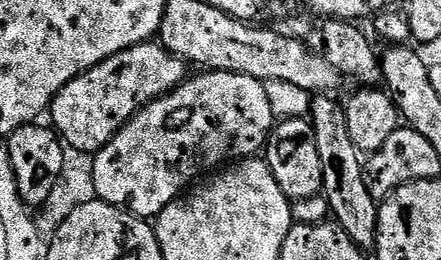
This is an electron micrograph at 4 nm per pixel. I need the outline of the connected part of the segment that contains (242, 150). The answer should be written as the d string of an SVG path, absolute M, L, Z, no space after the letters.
M204 69L201 71L204 71L201 75L196 75L193 79L192 76L185 78L184 82L180 86L175 87L173 91L168 92L166 95L161 95L160 98L143 107L102 150L95 152L95 159L93 161L94 185L97 186L99 198L103 199L105 203L115 203L117 205L132 203L132 207L130 206L131 214L148 221L160 215L162 209L166 209L175 199L179 199L181 195L185 194L195 184L192 183L195 179L201 178L200 180L203 180L209 173L223 168L233 161L253 158L257 153L265 150L266 144L269 142L274 130L274 116L272 114L271 99L268 96L267 86L261 80L255 79L250 75L243 75L237 71L221 71L219 69Z

